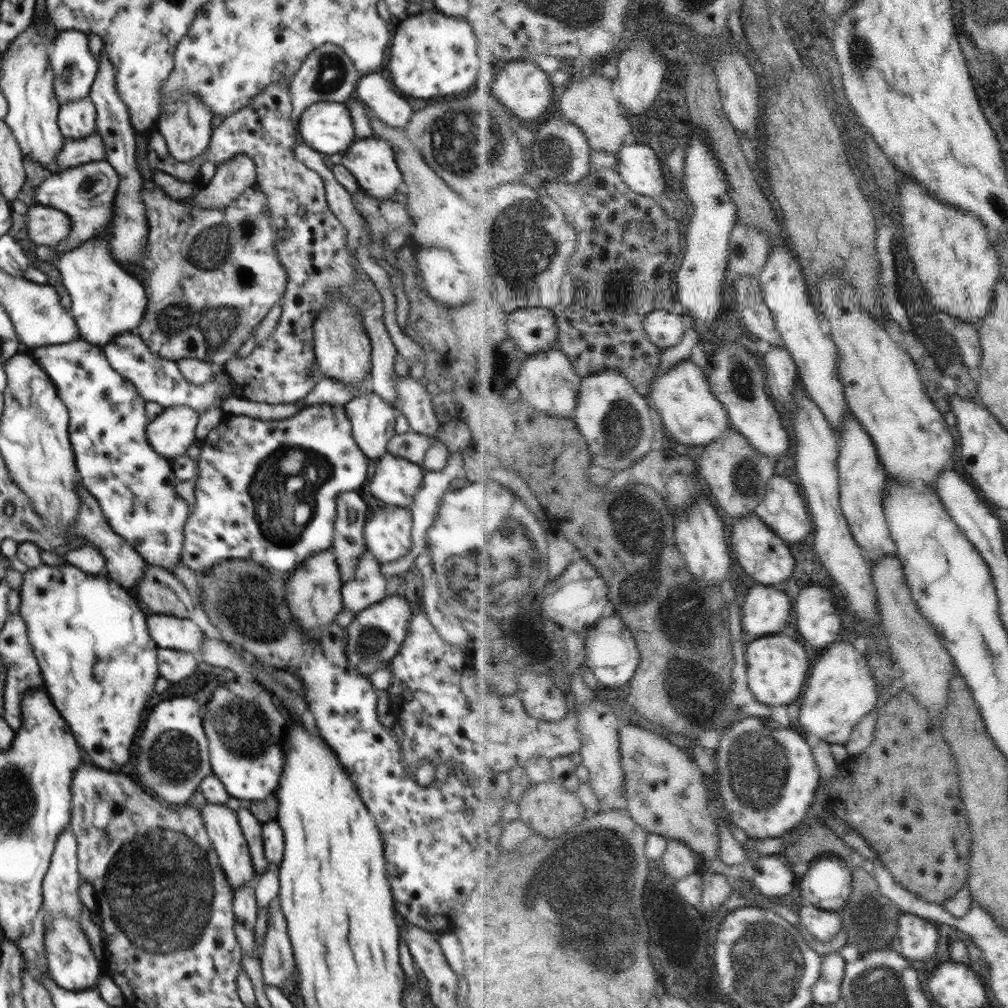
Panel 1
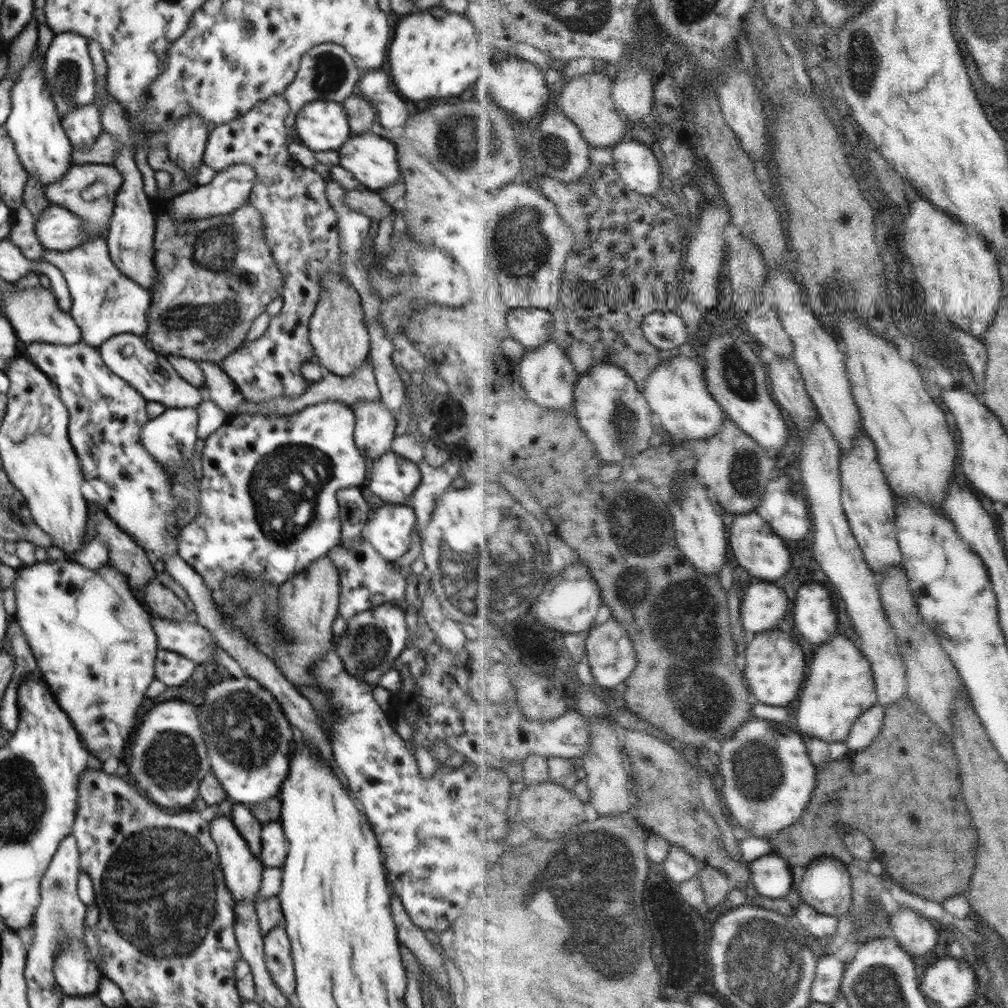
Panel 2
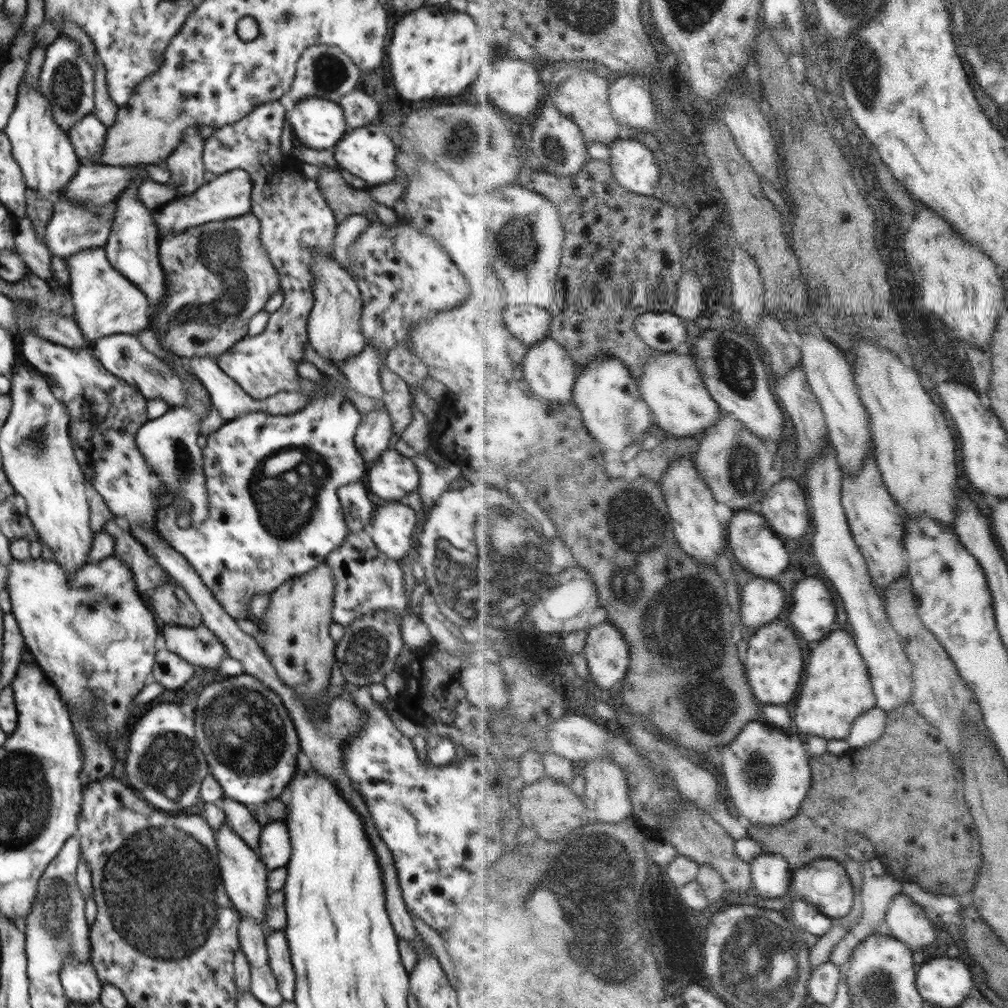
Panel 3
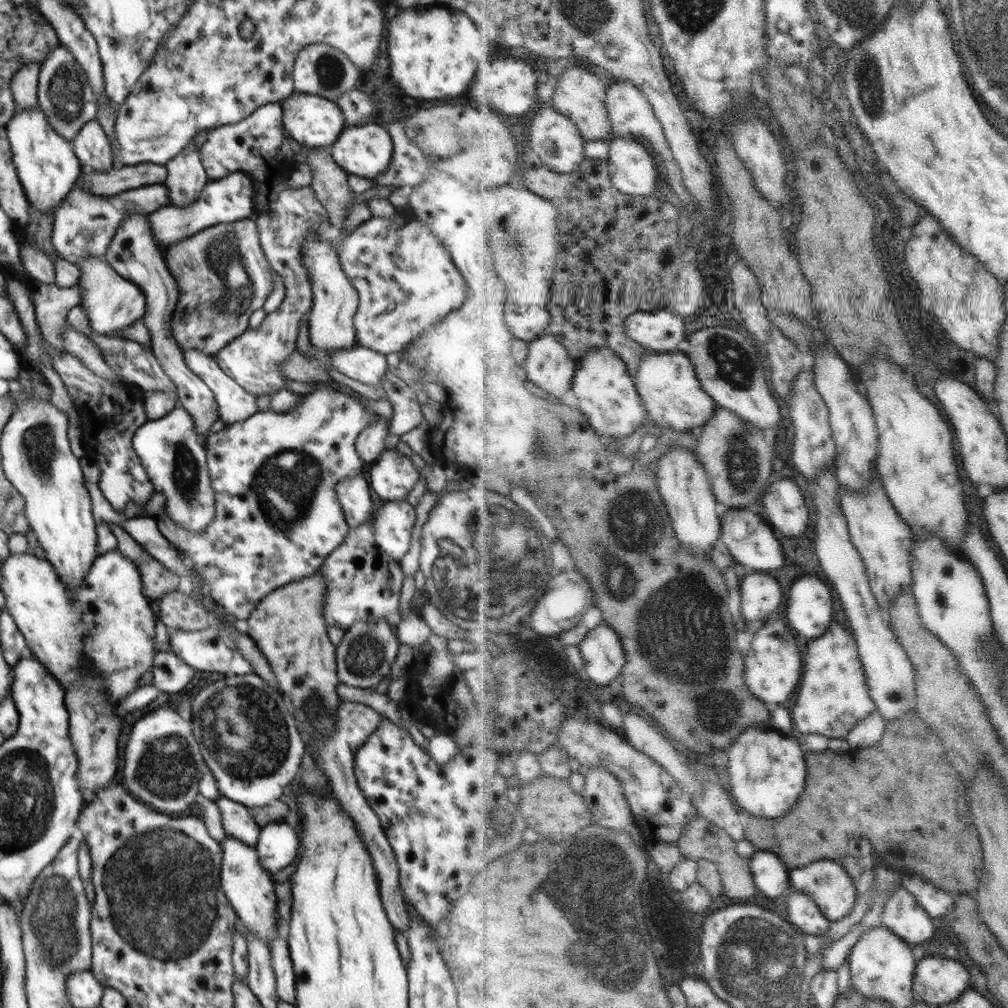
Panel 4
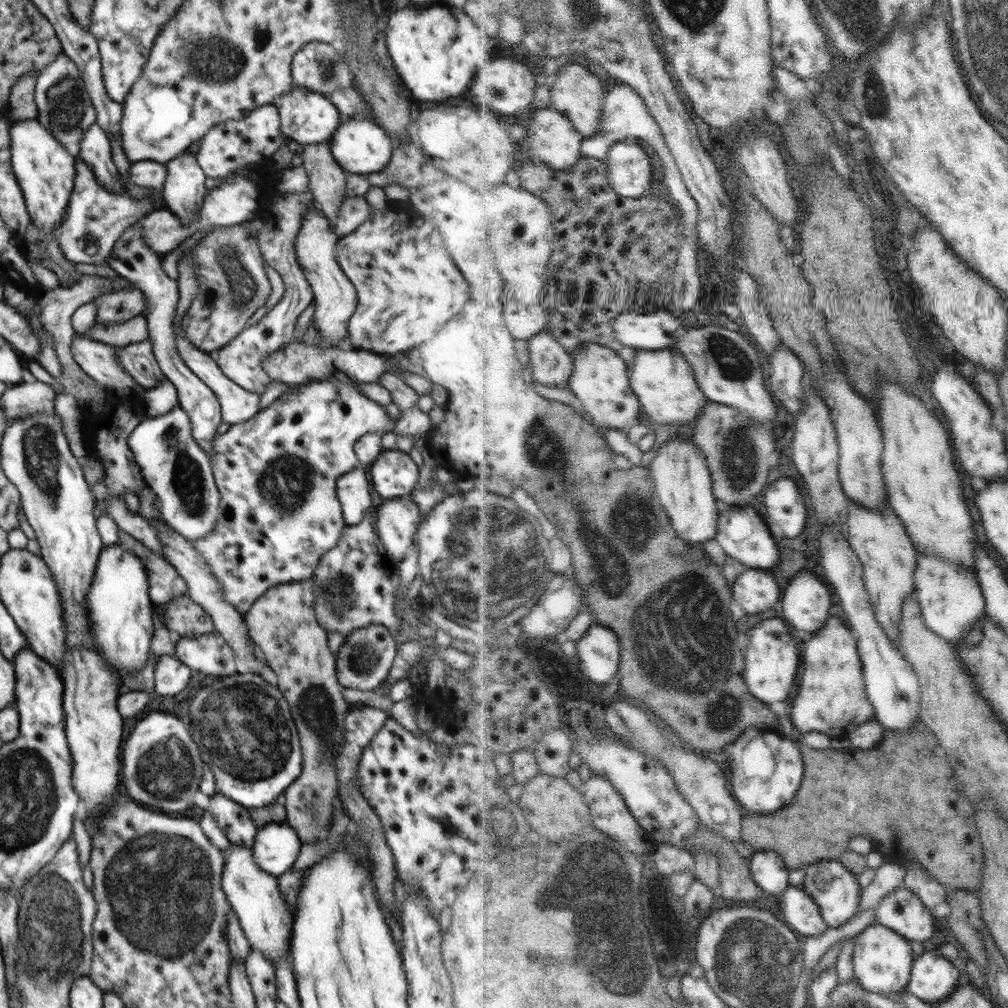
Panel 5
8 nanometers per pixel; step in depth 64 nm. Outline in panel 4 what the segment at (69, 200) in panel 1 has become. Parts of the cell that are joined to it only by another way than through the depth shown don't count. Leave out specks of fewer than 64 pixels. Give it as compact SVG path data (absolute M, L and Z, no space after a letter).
M152 163L114 166L106 171L96 171L88 165L81 165L81 175L77 182L82 184L84 190L96 196L110 198L148 184L164 185L166 178L167 168Z

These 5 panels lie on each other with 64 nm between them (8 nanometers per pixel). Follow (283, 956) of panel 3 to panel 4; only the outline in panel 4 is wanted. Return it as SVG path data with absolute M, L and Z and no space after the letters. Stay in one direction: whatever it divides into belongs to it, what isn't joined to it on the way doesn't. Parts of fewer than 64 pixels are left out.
M276 938L269 944L269 950L278 997L281 1001L295 1006L296 978L287 940Z

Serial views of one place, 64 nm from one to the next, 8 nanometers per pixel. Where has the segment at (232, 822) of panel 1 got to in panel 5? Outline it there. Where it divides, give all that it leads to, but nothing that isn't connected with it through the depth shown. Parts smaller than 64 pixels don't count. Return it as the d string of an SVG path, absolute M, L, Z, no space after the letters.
M230 843L229 848L230 855L226 863L224 863L224 870L222 871L222 890L230 903L231 910L234 910L238 916L241 930L244 932L251 949L262 951L265 958L268 958L273 966L277 966L281 956L285 956L285 952L289 951L289 940L291 939L291 931L294 926L294 910L286 904L284 896L280 894L277 877L264 872L258 866L251 847Z

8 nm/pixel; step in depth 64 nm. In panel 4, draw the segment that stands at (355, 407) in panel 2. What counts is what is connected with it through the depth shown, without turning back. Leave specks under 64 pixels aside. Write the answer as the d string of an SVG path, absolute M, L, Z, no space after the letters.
M380 419L366 425L366 429L356 437L355 448L364 463L372 464L386 450L386 436L390 433L390 420Z

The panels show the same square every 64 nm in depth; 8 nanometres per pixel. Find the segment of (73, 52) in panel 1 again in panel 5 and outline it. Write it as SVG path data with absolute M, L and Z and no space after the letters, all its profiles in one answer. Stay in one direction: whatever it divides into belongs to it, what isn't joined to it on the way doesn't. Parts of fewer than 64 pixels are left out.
M58 53L58 57L38 72L34 100L37 105L37 116L44 127L51 130L52 135L67 148L82 141L82 135L97 118L95 107L86 90L82 73L76 63L66 53Z

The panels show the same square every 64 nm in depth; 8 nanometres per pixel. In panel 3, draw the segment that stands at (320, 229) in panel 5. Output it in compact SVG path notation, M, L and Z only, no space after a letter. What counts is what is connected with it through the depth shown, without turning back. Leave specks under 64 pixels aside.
M321 257L312 262L312 275L314 306L307 320L309 344L320 356L339 369L340 364L358 356L368 345L366 335L360 327L362 297L356 280L332 257Z

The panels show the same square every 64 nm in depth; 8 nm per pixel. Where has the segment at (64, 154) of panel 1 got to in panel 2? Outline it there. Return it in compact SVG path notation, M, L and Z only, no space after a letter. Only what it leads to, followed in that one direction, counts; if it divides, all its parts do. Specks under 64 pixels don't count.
M102 131L94 143L84 147L72 147L72 164L114 164L116 157L116 140Z

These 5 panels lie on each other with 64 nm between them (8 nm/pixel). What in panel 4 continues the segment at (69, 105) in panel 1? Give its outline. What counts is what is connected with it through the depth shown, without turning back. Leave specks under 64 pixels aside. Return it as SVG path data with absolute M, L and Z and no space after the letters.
M95 119L84 123L73 141L75 155L82 165L88 165L96 171L106 171L115 166L108 135Z

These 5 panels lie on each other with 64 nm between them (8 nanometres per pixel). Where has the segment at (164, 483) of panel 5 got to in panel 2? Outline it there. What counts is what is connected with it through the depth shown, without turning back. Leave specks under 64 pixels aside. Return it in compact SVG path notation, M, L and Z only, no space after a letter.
M167 408L160 416L149 420L140 432L140 443L163 468L173 476L173 483L189 486L199 499L199 482L193 476L192 462L197 436L199 414L195 408Z

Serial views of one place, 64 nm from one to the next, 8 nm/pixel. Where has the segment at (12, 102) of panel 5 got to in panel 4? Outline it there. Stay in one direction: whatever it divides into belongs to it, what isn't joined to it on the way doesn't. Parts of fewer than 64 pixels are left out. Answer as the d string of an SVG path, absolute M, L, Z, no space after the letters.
M32 61L14 74L10 89L12 89L12 97L14 97L16 106L15 114L21 112L24 108L33 108L37 105L40 67L40 61Z

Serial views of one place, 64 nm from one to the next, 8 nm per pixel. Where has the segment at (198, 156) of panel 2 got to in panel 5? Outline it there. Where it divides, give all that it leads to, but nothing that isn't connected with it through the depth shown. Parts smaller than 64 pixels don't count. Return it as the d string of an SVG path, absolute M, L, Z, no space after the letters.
M180 153L166 164L163 186L164 207L178 215L180 223L190 225L198 215L207 191L207 175L198 164L196 155Z

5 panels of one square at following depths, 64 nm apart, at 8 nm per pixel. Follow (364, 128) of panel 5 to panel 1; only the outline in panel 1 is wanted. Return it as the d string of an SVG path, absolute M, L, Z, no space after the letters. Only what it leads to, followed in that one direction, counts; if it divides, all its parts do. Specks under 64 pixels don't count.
M376 136L352 142L342 153L341 165L354 175L360 190L372 198L390 200L399 191L398 188L402 186L403 176L395 161L392 146L386 140L378 139Z

